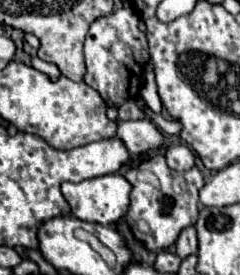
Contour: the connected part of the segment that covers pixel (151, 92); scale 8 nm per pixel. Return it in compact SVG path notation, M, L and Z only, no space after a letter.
M151 64L147 66L147 74L145 74L145 84L141 88L141 96L145 98L147 106L155 112L155 114L161 114L161 100L159 100L159 94L157 94L157 85L155 82L155 76L151 72Z

